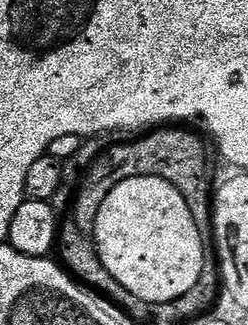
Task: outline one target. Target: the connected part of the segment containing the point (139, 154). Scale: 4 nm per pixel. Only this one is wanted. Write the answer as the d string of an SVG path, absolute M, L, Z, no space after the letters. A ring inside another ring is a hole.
M162 126L157 130L147 131L139 140L131 144L118 144L110 148L90 169L78 188L78 197L74 200L72 220L83 229L89 229L100 214L100 206L104 206L104 198L120 186L120 182L128 182L128 178L160 178L176 190L180 190L180 198L188 202L188 210L192 210L192 218L203 238L214 235L214 213L212 211L212 184L210 188L210 156L206 153L206 144L186 126Z

